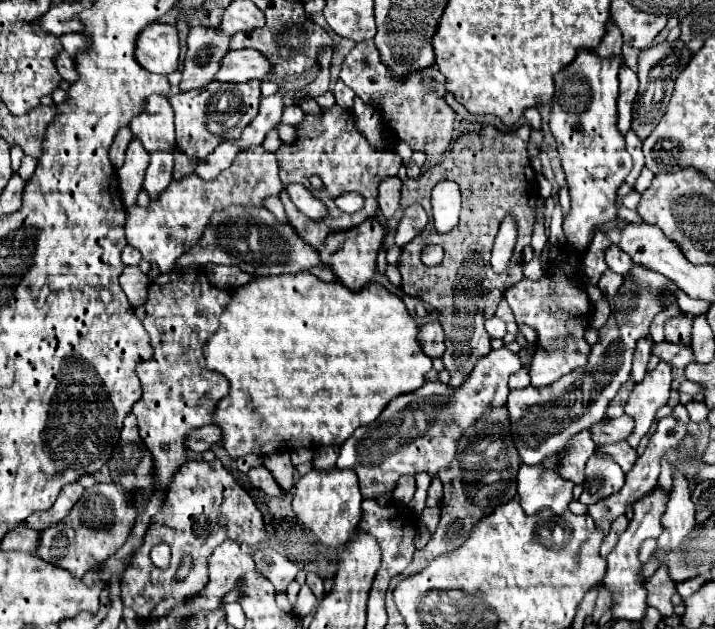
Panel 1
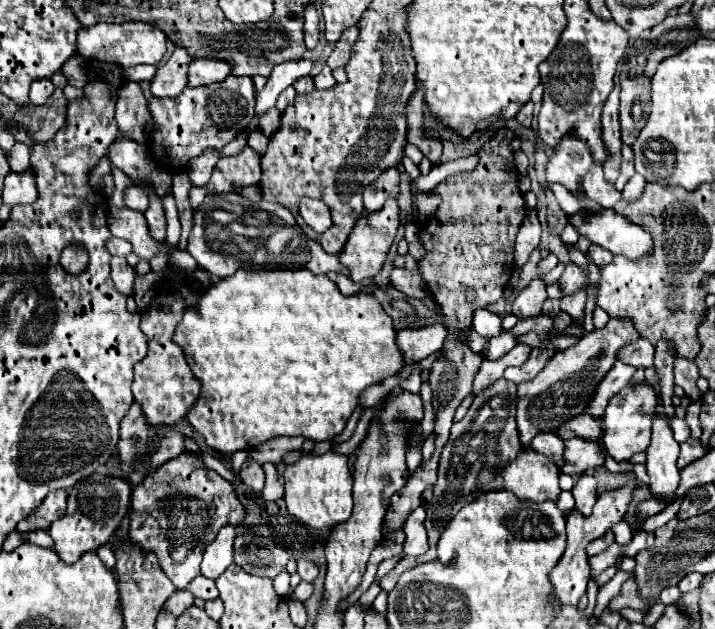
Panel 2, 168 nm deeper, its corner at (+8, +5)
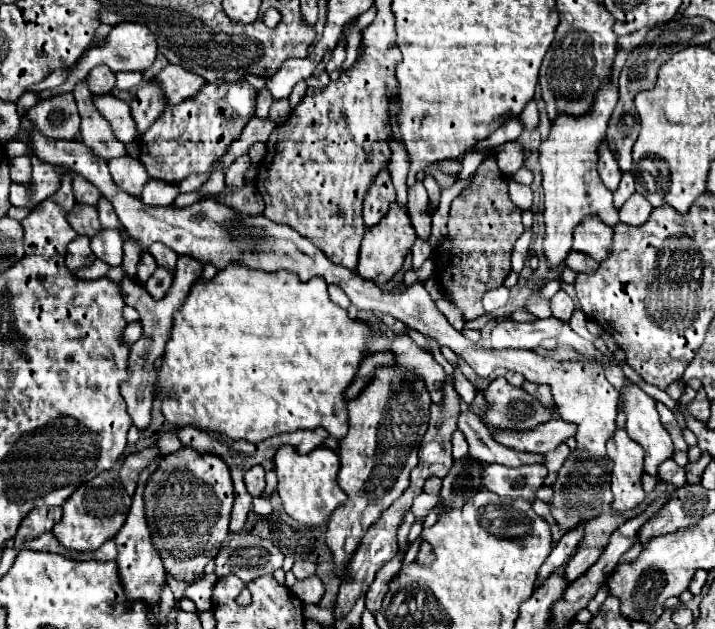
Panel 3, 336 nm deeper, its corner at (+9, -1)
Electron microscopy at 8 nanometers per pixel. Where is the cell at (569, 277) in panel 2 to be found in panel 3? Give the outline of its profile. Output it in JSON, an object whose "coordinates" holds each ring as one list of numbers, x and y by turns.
{"coordinates":[[560,290,550,302,552,302,552,316,560,322,568,322,572,312,574,312,572,298,568,298,568,294,564,290]]}

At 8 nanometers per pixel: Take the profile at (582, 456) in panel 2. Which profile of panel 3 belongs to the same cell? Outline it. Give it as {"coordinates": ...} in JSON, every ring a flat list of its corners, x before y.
{"coordinates":[[560,444,556,450,544,454,544,466,546,466,546,470,548,470,548,478,544,480,546,486,556,480,558,470,560,470,560,466,564,464,564,460,568,458,568,454,570,454,570,448,568,448,566,444]]}

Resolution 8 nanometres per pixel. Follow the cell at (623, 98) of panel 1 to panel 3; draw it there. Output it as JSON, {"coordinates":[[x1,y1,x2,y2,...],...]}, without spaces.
{"coordinates":[[604,142,600,146,600,160,598,160,598,174,604,182,604,186,608,186,608,190,616,192,616,186,620,184,620,170,618,170,618,164,616,164,616,158,612,156,612,152,608,150,608,144]]}

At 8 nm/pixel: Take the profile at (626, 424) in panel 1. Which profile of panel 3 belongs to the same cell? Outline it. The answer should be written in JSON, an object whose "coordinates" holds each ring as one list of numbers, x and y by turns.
{"coordinates":[[552,418,546,424,540,424,532,430,524,430,524,434,508,434,508,430,488,430,492,438,516,452,534,452,546,454,562,444,566,438,576,434,576,426,570,422,562,422,560,418]]}

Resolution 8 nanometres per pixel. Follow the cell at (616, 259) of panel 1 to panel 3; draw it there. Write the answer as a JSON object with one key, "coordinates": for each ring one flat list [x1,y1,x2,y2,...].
{"coordinates":[[570,252,566,258,566,268,570,268,572,272,592,272,596,270,598,262,594,258,588,258,588,254,580,254,580,252]]}

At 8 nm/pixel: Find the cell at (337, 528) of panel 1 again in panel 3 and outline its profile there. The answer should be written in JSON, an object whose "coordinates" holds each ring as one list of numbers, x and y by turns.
{"coordinates":[[280,446,280,450,274,456,274,462,276,462,278,494,282,506,286,514,290,514,294,520,308,526,320,526,330,518,336,506,346,502,346,494,336,482,340,464,338,464,338,454,332,448,320,446,310,454,298,454,294,446]]}

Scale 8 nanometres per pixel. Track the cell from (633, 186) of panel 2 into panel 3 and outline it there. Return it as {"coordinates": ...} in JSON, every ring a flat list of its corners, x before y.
{"coordinates":[[636,192,620,208,620,220,628,226,642,226,648,220,650,212,652,212,652,204]]}

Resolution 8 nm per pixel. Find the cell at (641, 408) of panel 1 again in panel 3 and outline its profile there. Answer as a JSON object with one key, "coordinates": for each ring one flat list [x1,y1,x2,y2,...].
{"coordinates":[[616,430,614,438,608,442,608,456,614,460,612,508,616,512,634,510,646,498,646,492,642,490,644,450,640,450,640,446,628,438,626,430]]}

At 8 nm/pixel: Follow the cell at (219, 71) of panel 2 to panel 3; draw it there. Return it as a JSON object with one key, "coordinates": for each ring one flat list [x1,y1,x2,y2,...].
{"coordinates":[[168,64,160,74,154,76,154,80,158,82,168,106,174,106,190,98,206,84,206,80,200,78,198,74,192,74,182,66,174,66,174,64]]}

